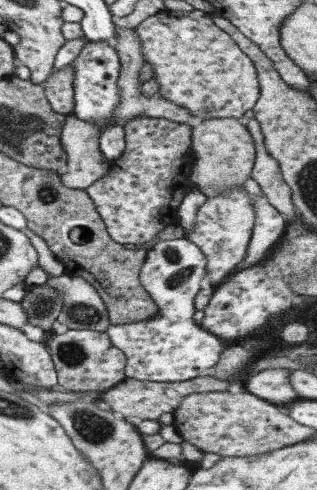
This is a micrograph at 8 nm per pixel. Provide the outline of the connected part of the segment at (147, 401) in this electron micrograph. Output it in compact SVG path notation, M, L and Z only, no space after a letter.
M200 376L193 378L193 380L185 380L181 382L151 382L134 380L126 378L118 385L106 389L101 393L98 403L111 412L119 412L126 419L131 416L137 416L146 420L158 420L158 418L165 413L175 413L175 410L181 404L184 396L198 392L213 392L213 391L227 391L231 384L236 381L221 381L211 378L211 376Z

